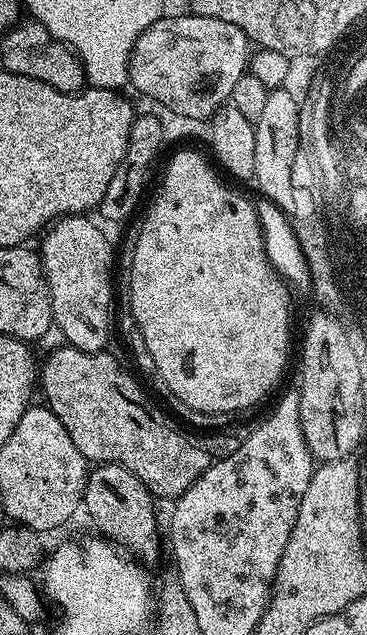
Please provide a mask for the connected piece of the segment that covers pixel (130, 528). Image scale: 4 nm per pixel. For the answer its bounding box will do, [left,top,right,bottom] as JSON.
[82,463,161,565]

